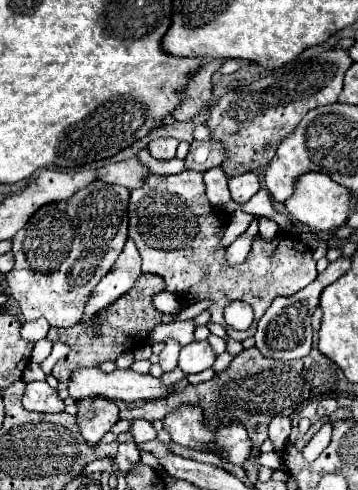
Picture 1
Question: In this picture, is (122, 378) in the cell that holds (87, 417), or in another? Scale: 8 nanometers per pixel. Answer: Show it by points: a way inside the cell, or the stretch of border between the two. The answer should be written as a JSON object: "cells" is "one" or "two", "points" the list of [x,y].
{"cells":"two","points":[[80,400],[84,397],[104,396],[108,399],[117,400],[117,402],[120,404]]}

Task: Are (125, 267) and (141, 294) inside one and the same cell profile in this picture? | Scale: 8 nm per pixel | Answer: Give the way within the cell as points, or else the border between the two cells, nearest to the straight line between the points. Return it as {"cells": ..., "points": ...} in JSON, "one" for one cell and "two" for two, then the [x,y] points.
{"cells":"two","points":[[81,321],[94,318],[102,309],[108,308],[114,303],[118,297],[128,293],[130,289],[133,289],[135,282],[143,272]]}

